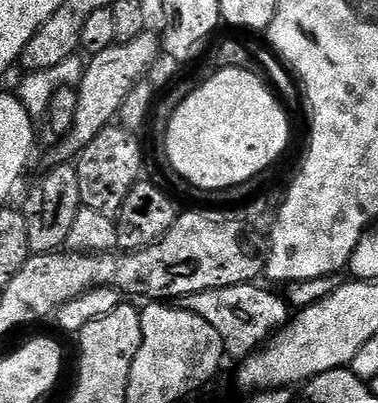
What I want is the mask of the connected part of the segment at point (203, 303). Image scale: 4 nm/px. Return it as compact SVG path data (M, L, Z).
M251 282L231 286L230 288L214 288L206 292L192 294L189 298L183 299L182 306L183 309L202 316L202 320L206 320L206 324L210 324L210 328L214 328L218 332L218 336L224 342L225 355L229 359L236 358L235 360L243 360L256 353L273 335L283 330L290 321L290 307L287 301L281 295L279 298L274 291L263 290L260 284Z

